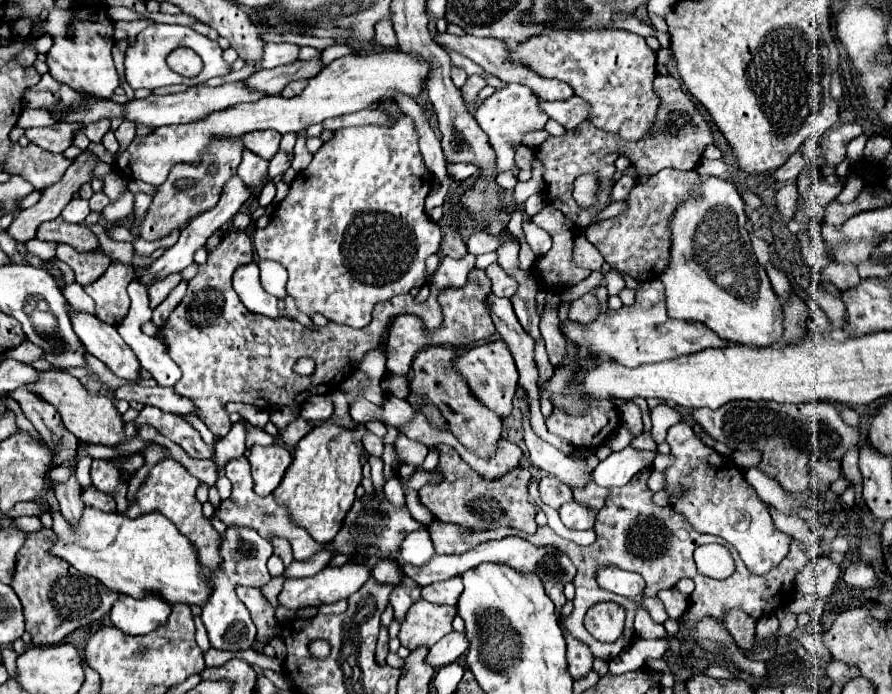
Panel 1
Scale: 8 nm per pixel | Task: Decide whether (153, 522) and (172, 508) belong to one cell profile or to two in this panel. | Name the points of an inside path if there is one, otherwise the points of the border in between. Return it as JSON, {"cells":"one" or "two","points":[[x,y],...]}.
{"cells":"two","points":[[127,515],[134,518],[149,512],[161,512],[163,516],[166,516],[166,519],[175,524],[177,530],[183,535]]}

